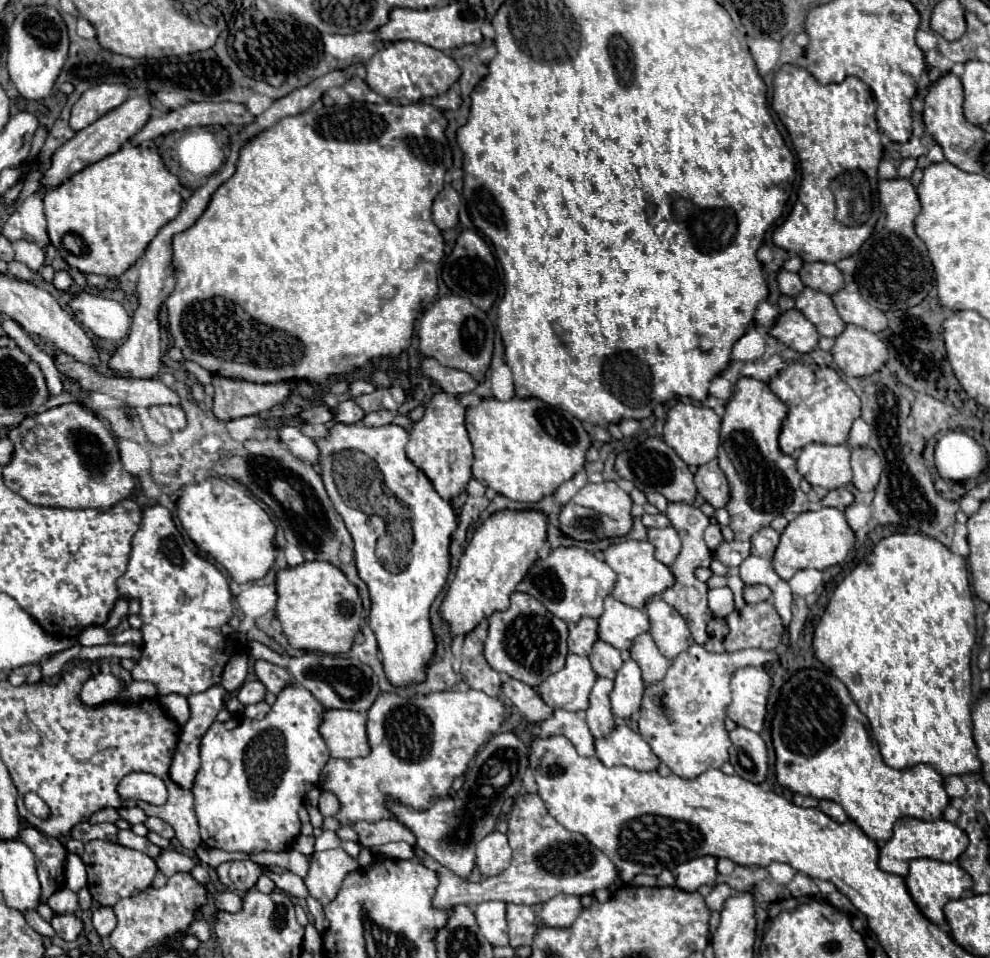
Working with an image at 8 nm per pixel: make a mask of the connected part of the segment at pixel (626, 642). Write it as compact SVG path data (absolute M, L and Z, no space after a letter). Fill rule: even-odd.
M607 595L605 611L597 619L599 623L599 639L617 647L619 651L631 649L633 639L639 633L649 631L649 617L643 609L629 607L615 597Z

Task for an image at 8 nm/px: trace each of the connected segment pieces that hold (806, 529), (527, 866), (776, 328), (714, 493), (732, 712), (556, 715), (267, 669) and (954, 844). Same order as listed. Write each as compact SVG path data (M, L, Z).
M823 507L819 511L805 511L799 513L781 533L781 541L771 559L771 565L775 567L775 573L783 581L789 581L795 575L795 571L809 567L823 571L831 565L843 563L853 543L855 543L855 533L847 525L843 511L833 507Z
M525 793L515 797L515 805L509 815L509 845L513 849L513 861L509 869L501 875L487 877L479 883L469 883L467 879L457 877L447 867L441 867L435 859L431 859L421 849L415 849L415 855L425 861L427 867L439 873L439 887L435 893L435 907L447 909L455 905L477 905L481 901L503 901L503 903L523 903L537 905L545 903L557 893L567 895L591 895L597 889L609 889L619 873L611 859L593 847L581 833L571 833L561 827L545 809L543 801L535 793Z
M797 309L781 313L777 323L771 327L769 335L799 353L813 351L819 341L819 333L815 331L815 325L807 321L803 313Z
M715 461L697 469L695 485L697 485L697 491L701 493L701 497L707 503L711 503L715 509L727 505L727 501L729 501L729 483L727 483L727 477L723 475L723 471L719 469L719 465Z
M741 667L731 677L733 701L727 707L727 717L737 725L747 727L755 733L763 729L767 713L767 697L771 679L763 667Z
M555 709L553 715L545 721L541 721L541 733L539 737L551 737L551 735L563 735L573 741L579 755L595 755L595 739L583 719L581 713L569 713L565 709Z
M257 661L257 663L255 663L255 673L257 673L259 681L261 681L271 693L275 693L275 695L277 695L279 691L283 691L283 687L293 685L291 675L289 675L283 667L273 665L273 663L269 663L269 661Z
M901 817L893 827L893 837L881 847L879 851L879 869L885 873L893 873L899 877L907 875L909 861L925 857L925 859L937 859L937 861L957 861L957 857L967 849L967 835L961 831L955 823L949 823L945 819L939 821L921 821L913 817Z

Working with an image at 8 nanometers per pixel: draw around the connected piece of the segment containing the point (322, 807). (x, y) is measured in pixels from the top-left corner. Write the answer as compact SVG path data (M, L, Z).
M321 791L321 799L319 799L319 811L327 817L333 817L333 815L337 815L337 811L339 811L339 807L341 807L341 803L339 803L339 799L335 799L335 795L331 793L331 791Z

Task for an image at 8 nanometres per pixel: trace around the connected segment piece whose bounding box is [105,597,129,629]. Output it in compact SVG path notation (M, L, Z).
M121 597L121 599L117 601L113 613L111 613L111 619L105 623L105 627L107 627L107 629L109 629L109 627L117 627L119 621L121 621L127 613L129 613L129 599L123 599L123 597Z

